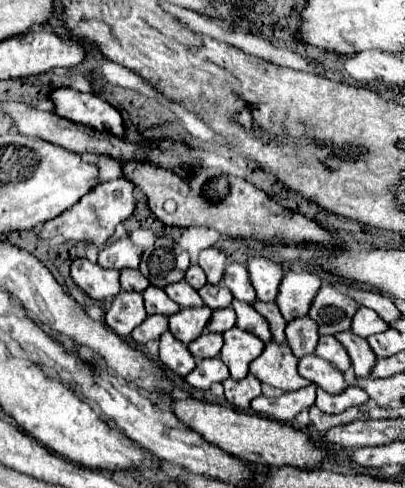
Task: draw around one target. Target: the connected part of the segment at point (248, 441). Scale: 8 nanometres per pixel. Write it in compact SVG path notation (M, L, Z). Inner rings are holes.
M156 394L156 396L150 396L150 400L156 406L168 406L170 412L176 412L176 418L182 424L186 424L190 430L196 430L206 442L220 446L220 450L228 454L236 454L236 458L244 462L254 462L254 464L262 464L270 468L290 464L290 466L310 470L310 468L316 468L320 462L324 462L328 456L328 452L318 448L308 438L308 434L294 430L288 424L280 424L280 422L274 422L274 420L268 420L256 414L244 414L234 408L226 408L220 404L208 404L208 402L194 400L194 398L176 400L170 394Z

